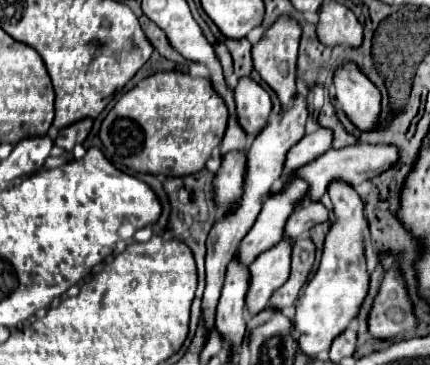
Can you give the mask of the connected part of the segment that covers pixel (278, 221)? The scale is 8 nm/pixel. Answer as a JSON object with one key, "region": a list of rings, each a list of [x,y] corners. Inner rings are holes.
{"region":[[[293,179],[291,185],[283,193],[269,195],[269,199],[263,203],[263,209],[261,209],[255,225],[241,239],[239,249],[237,249],[237,259],[241,259],[241,263],[245,263],[245,267],[249,267],[261,251],[267,251],[269,247],[273,247],[273,243],[281,241],[285,221],[291,215],[291,211],[295,209],[295,203],[299,199],[303,199],[305,191],[307,191],[305,181]]]}

